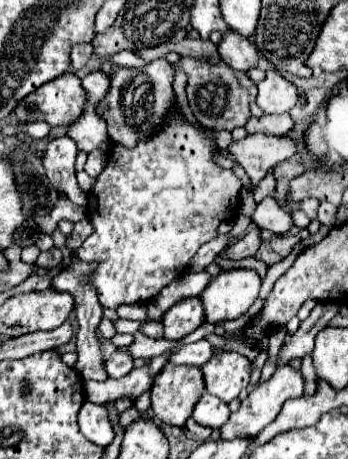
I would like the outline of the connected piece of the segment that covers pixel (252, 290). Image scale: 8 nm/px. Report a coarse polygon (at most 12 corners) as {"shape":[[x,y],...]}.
{"shape":[[254,269],[222,271],[202,291],[208,323],[244,315],[258,299]]}

